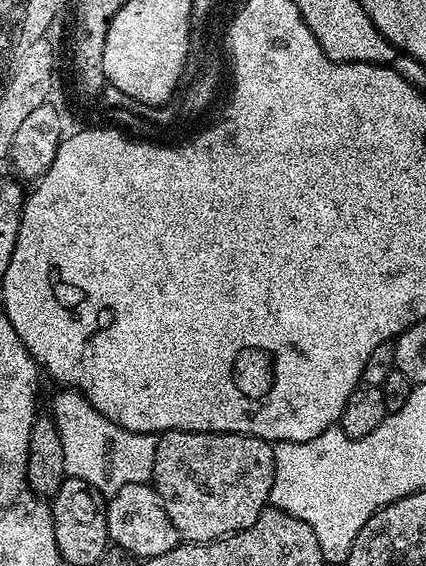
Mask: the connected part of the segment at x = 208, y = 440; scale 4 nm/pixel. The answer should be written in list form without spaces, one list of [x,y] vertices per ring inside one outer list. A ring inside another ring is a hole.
[[[167,430],[155,448],[151,485],[163,500],[171,524],[185,542],[214,542],[236,530],[251,528],[270,505],[269,493],[275,476],[274,447],[250,434],[200,434],[194,430]]]

